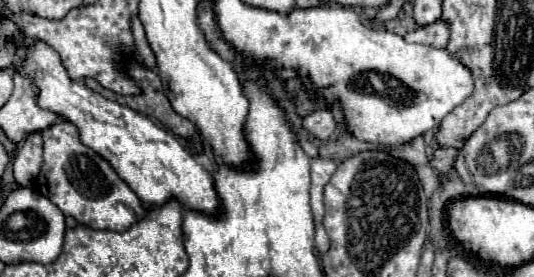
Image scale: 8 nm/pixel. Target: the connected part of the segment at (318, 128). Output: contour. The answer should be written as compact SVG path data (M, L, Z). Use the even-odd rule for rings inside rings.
M317 108L313 114L309 114L307 118L303 118L303 128L311 134L311 136L315 136L315 138L319 138L319 140L329 140L331 136L333 136L333 132L335 132L335 118L333 118L333 114L329 112L329 110L321 110L321 108Z

